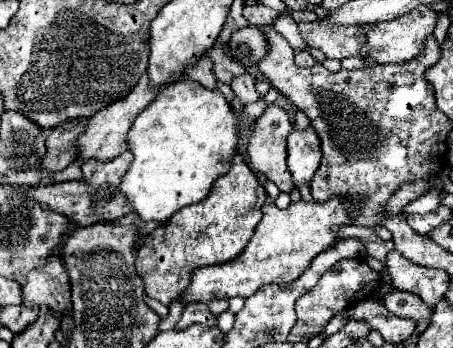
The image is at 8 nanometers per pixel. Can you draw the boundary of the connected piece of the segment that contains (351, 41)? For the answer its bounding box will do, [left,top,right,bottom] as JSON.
[302,22,368,58]

